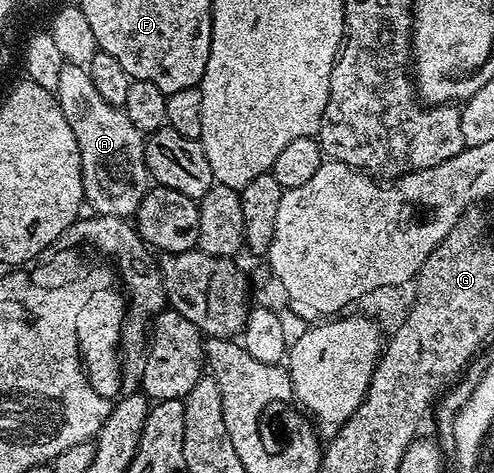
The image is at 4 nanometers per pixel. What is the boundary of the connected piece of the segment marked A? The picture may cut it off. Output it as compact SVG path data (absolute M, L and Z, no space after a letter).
M65 63L62 73L58 76L58 89L54 94L56 100L60 102L66 122L74 132L74 141L78 141L82 185L87 206L89 208L92 206L91 210L97 215L109 215L119 219L135 216L136 210L142 203L142 197L146 197L150 186L146 153L144 152L146 136L138 129L134 129L134 124L130 121L130 117L126 117L124 110L110 105L108 101L102 101L102 95L98 93L98 89L94 89L94 81L90 77L87 67Z

